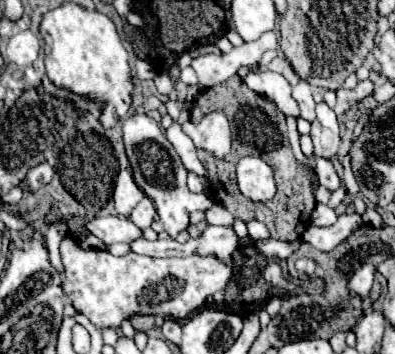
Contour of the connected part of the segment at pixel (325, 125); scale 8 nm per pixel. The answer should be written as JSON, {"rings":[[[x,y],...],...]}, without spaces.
{"rings":[[[323,102],[317,104],[317,118],[311,126],[311,140],[313,140],[313,156],[333,160],[339,152],[339,122],[335,112]]]}

